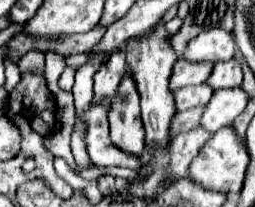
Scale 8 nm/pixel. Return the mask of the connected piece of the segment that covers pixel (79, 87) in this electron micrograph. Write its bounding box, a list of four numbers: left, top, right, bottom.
[74,63,142,169]

